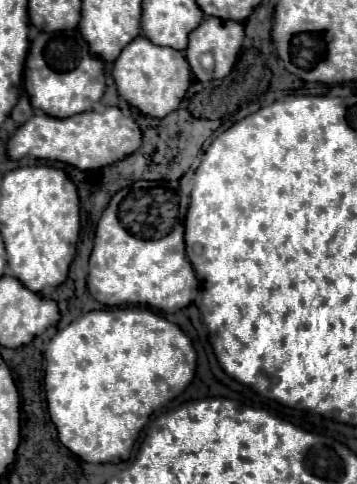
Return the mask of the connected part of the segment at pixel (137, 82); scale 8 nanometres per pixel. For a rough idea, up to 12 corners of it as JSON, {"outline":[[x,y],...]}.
{"outline":[[139,35],[115,59],[119,95],[149,117],[179,107],[183,51]]}

